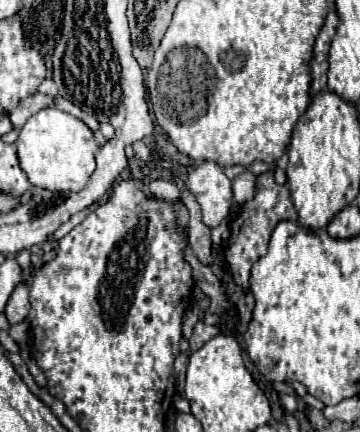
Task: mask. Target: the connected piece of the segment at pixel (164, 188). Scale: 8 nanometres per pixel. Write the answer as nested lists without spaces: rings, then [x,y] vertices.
[[[152,179],[148,187],[150,187],[150,191],[152,191],[154,197],[162,197],[162,199],[166,199],[170,203],[176,201],[176,199],[180,199],[180,189],[176,187],[174,181],[168,181],[168,179]]]

